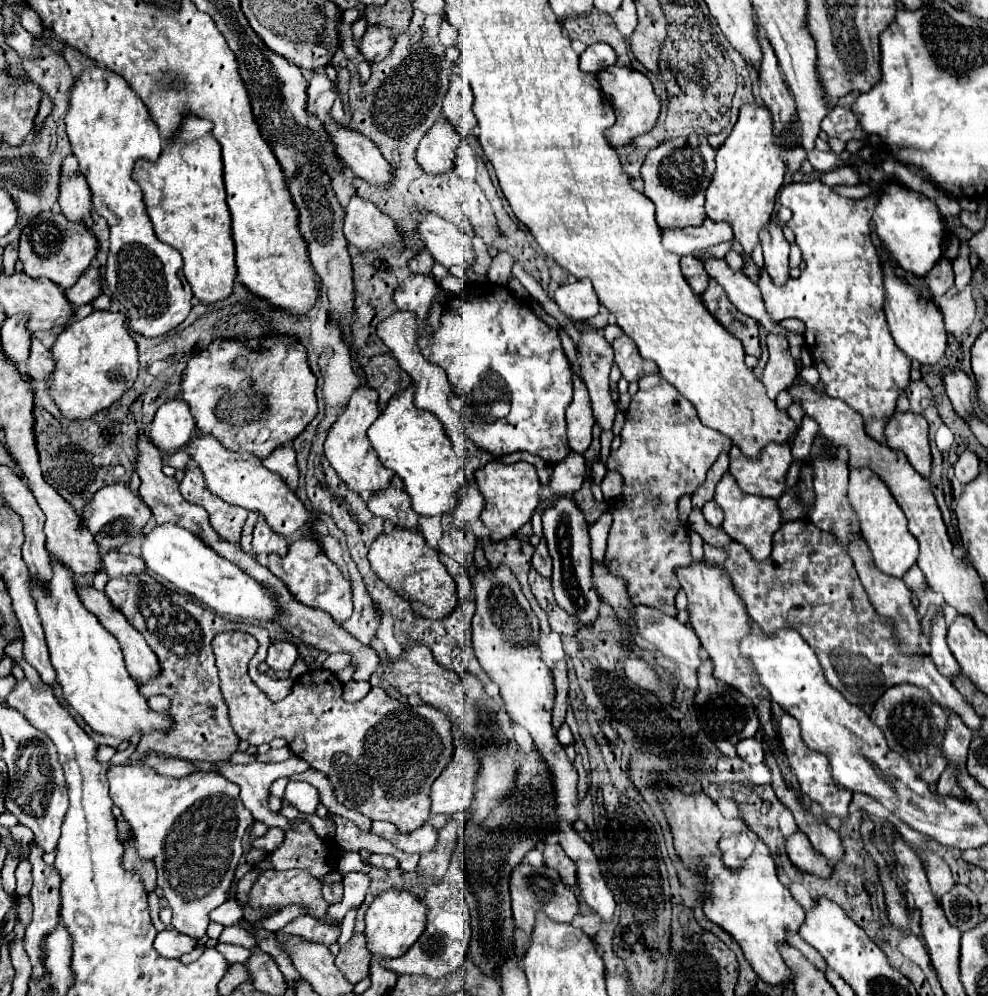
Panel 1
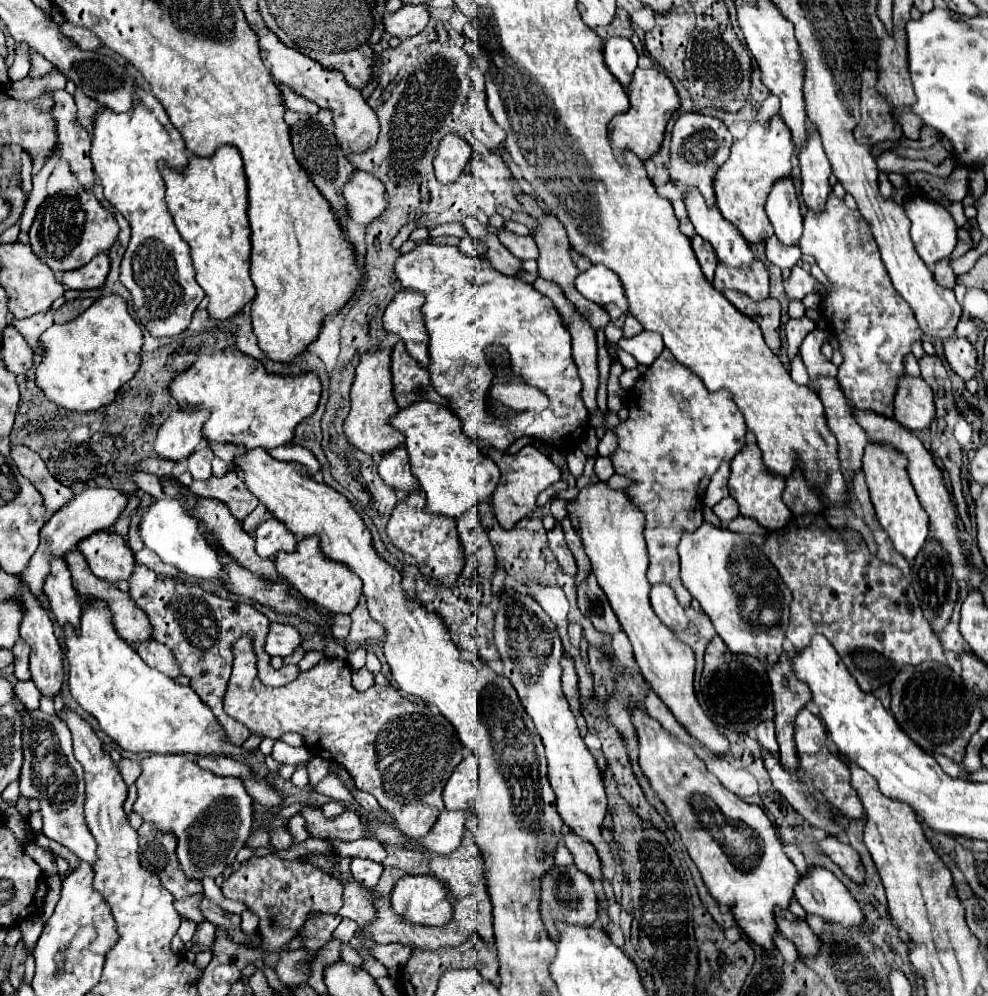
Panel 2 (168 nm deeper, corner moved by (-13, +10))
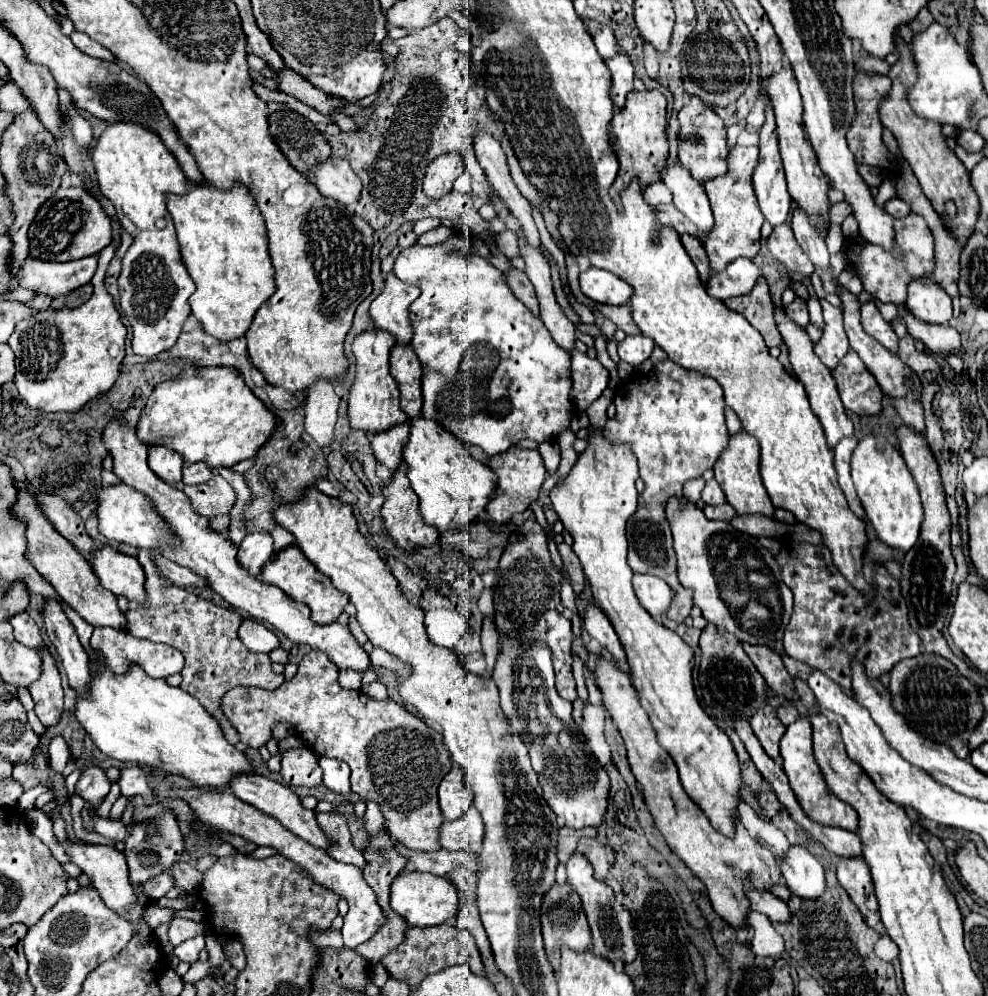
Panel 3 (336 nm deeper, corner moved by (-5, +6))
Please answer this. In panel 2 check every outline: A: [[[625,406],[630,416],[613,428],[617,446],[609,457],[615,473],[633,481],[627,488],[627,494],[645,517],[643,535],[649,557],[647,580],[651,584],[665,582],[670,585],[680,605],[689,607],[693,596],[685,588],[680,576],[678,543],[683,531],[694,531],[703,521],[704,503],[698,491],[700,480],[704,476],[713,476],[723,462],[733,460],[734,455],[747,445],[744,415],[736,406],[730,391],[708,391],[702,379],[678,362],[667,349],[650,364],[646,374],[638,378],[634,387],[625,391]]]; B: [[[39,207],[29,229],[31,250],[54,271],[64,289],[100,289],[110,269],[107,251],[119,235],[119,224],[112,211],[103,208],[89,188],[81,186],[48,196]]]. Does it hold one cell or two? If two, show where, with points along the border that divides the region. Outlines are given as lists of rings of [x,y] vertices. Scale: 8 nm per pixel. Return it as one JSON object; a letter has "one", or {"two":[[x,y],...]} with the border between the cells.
{"A":"one","B":{"two":[[106,253],[104,251],[97,253],[78,268],[64,272],[57,271],[55,273]]}}

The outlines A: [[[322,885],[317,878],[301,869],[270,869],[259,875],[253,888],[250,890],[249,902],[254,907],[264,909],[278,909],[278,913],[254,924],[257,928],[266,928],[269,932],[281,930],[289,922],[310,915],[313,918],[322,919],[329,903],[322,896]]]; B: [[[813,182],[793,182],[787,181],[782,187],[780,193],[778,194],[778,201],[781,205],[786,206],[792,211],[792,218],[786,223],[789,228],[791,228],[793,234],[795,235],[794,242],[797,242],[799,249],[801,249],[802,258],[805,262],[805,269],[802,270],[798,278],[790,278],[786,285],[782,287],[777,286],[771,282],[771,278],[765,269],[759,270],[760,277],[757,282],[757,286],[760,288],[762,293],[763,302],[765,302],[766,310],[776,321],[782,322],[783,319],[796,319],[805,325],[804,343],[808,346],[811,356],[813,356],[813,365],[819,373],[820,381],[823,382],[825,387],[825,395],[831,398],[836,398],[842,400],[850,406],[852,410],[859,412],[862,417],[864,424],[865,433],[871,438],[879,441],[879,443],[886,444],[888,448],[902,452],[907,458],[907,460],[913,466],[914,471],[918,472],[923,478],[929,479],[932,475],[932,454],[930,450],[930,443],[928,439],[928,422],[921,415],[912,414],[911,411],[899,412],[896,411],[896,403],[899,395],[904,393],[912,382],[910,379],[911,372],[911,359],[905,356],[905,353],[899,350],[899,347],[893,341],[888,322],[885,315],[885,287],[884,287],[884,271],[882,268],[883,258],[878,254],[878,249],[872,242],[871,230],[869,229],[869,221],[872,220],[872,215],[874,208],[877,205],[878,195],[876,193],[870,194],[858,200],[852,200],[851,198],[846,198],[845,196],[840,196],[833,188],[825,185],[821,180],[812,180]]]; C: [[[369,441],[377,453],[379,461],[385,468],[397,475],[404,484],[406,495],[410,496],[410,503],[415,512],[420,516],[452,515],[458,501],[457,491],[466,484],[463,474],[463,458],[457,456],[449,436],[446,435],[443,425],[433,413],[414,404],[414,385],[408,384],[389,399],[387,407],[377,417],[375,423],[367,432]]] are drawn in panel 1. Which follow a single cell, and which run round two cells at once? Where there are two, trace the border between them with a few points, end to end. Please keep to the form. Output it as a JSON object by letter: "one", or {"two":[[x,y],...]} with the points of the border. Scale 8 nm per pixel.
{"A":{"two":[[279,910],[287,904],[299,904],[306,909],[308,914]]},"B":{"two":[[895,410],[884,427],[886,443]]},"C":"one"}

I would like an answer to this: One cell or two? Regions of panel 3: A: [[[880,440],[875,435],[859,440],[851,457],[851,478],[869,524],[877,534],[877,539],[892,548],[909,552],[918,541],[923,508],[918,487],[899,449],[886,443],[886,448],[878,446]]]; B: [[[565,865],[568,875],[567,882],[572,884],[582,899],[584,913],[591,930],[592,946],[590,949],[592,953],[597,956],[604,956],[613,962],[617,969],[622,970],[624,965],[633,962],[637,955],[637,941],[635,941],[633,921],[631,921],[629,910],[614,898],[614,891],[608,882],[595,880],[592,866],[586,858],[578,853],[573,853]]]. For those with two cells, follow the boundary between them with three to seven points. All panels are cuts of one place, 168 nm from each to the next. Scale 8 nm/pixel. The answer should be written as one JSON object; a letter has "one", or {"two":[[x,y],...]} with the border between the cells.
{"A":"one","B":"one"}

